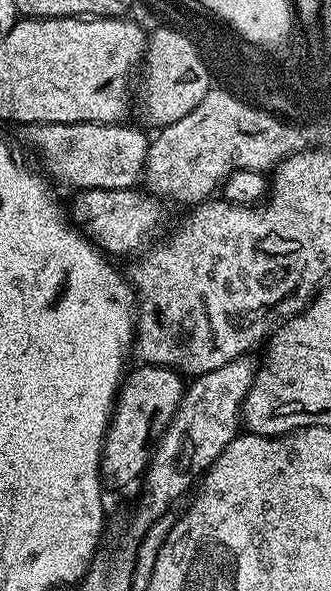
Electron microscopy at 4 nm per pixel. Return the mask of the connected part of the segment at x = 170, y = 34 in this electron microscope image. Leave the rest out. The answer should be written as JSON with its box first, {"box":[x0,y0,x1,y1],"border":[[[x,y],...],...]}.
{"box":[145,25,212,129],"border":[[[161,25],[155,32],[147,36],[147,49],[145,56],[145,71],[147,67],[147,119],[155,129],[168,127],[173,121],[181,121],[185,113],[193,113],[197,105],[212,90],[212,72],[203,64],[204,52],[197,46],[196,40],[190,34],[173,32],[168,25]]]}

